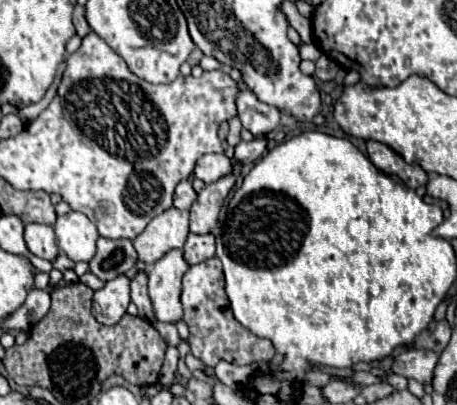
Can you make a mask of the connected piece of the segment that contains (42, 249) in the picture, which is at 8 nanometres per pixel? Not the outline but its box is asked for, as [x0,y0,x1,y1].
[25,223,59,261]

